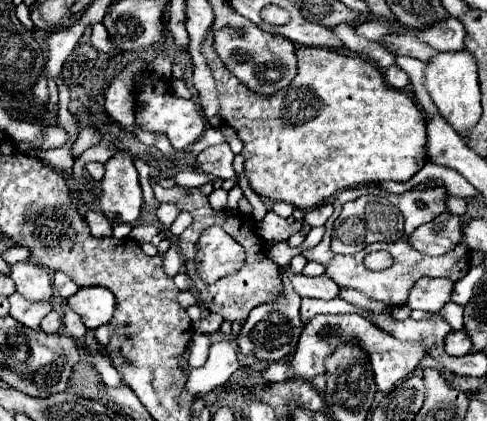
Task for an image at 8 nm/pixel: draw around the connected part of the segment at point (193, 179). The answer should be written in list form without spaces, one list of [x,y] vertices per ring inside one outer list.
[[[192,170],[192,172],[184,172],[182,176],[184,176],[184,180],[176,180],[176,184],[182,186],[182,188],[198,188],[198,186],[202,186],[202,184],[212,182],[212,180],[208,178],[208,174],[204,174],[204,172],[196,172],[196,170]]]

